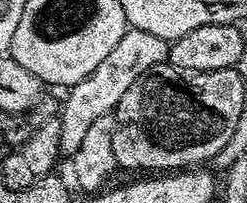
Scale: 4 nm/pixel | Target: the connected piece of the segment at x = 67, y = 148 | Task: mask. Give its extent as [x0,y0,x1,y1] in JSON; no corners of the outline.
[60,29,168,155]

